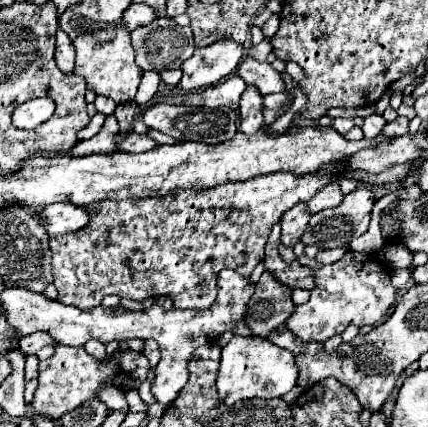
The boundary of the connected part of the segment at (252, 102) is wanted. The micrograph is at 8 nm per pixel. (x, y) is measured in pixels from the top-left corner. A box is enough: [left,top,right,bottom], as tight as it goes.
[241,85,263,133]

